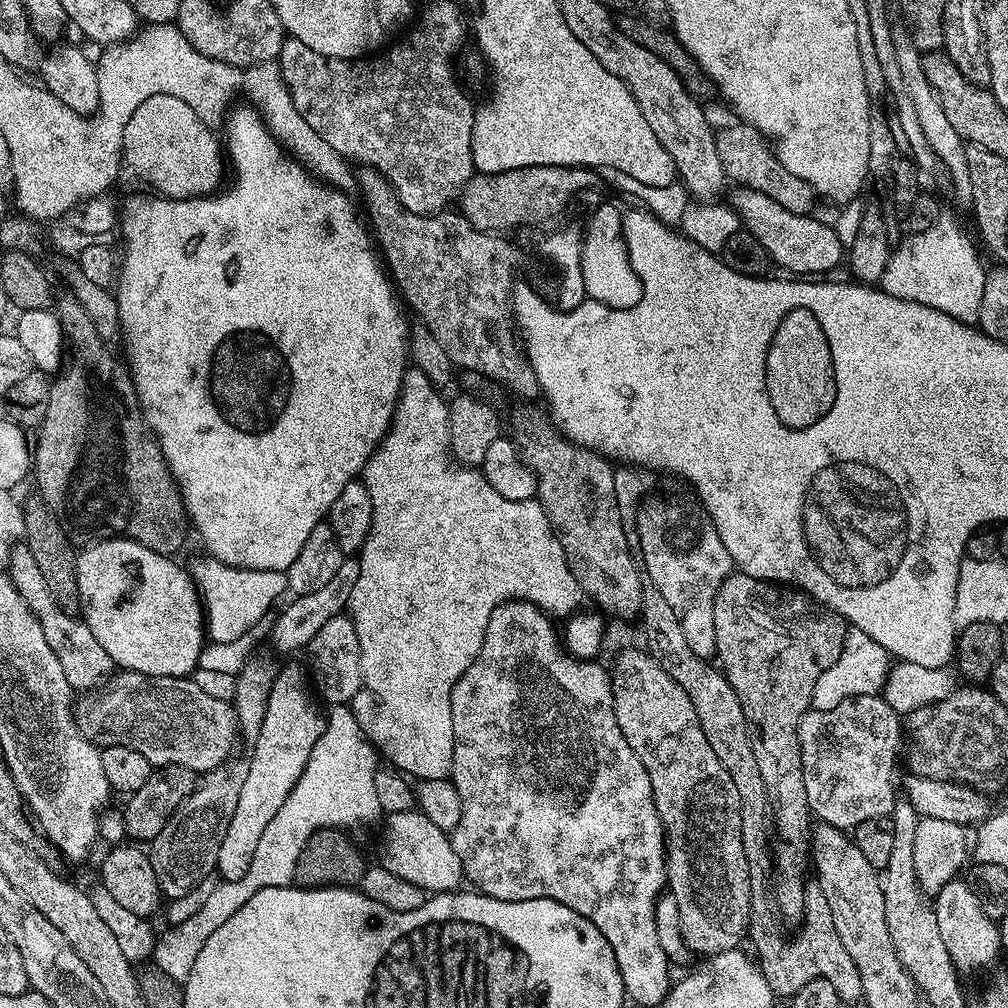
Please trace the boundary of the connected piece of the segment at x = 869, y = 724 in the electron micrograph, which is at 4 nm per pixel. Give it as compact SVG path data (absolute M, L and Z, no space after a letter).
M880 694L854 697L852 700L842 702L832 710L812 708L806 713L798 726L798 742L802 750L802 774L806 782L806 798L808 799L808 805L812 808L813 817L815 817L817 821L841 830L855 830L862 822L866 822L866 818L891 817L892 808L896 805L898 799L898 784L896 788L896 784L892 779L896 776L896 751L900 748L900 732L902 736L901 713L895 712L895 710L886 703L883 695Z

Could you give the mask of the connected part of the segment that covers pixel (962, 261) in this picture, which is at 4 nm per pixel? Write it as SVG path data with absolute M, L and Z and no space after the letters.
M941 218L926 230L905 237L891 249L879 287L894 298L925 304L961 322L975 321L982 306L986 267L978 260L967 234L954 221Z

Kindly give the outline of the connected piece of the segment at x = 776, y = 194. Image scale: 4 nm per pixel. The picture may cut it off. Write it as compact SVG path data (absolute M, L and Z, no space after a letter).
M743 122L735 123L729 128L719 129L716 132L718 158L724 167L725 177L733 185L758 190L762 194L774 198L774 202L778 202L778 206L786 206L786 210L790 210L790 214L809 215L813 211L812 207L818 203L818 197L810 185L802 178L790 174L790 170L786 170L786 166L782 166L768 137L763 136L754 126Z

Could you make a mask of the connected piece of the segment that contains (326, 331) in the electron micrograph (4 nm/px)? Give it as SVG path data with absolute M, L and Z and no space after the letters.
M233 107L226 116L226 160L233 176L232 185L219 193L220 200L151 200L148 196L138 196L125 210L123 207L118 232L124 235L124 256L122 252L114 295L120 311L122 341L128 350L127 363L130 365L132 384L140 399L140 411L160 443L172 477L180 487L191 527L208 547L207 555L235 568L287 573L290 562L298 558L306 538L310 538L310 530L327 517L334 506L334 498L338 498L348 483L363 473L372 453L384 441L396 412L396 402L400 399L402 378L410 364L410 327L404 317L405 309L394 291L393 281L382 260L380 265L376 257L373 237L367 227L364 229L360 225L360 216L348 201L351 200L349 193L313 176L299 160L285 151L257 109L243 107Z

